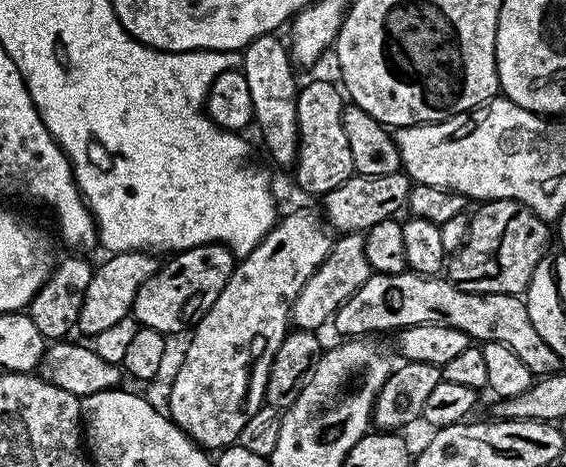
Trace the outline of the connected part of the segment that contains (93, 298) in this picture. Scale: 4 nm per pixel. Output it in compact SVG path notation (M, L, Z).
M144 251L135 253L111 254L101 265L97 264L92 270L90 287L86 287L86 295L82 299L82 311L78 311L76 329L84 332L88 339L98 335L98 331L107 331L114 323L126 319L132 312L134 295L138 295L138 287L150 279L158 268L155 256Z

